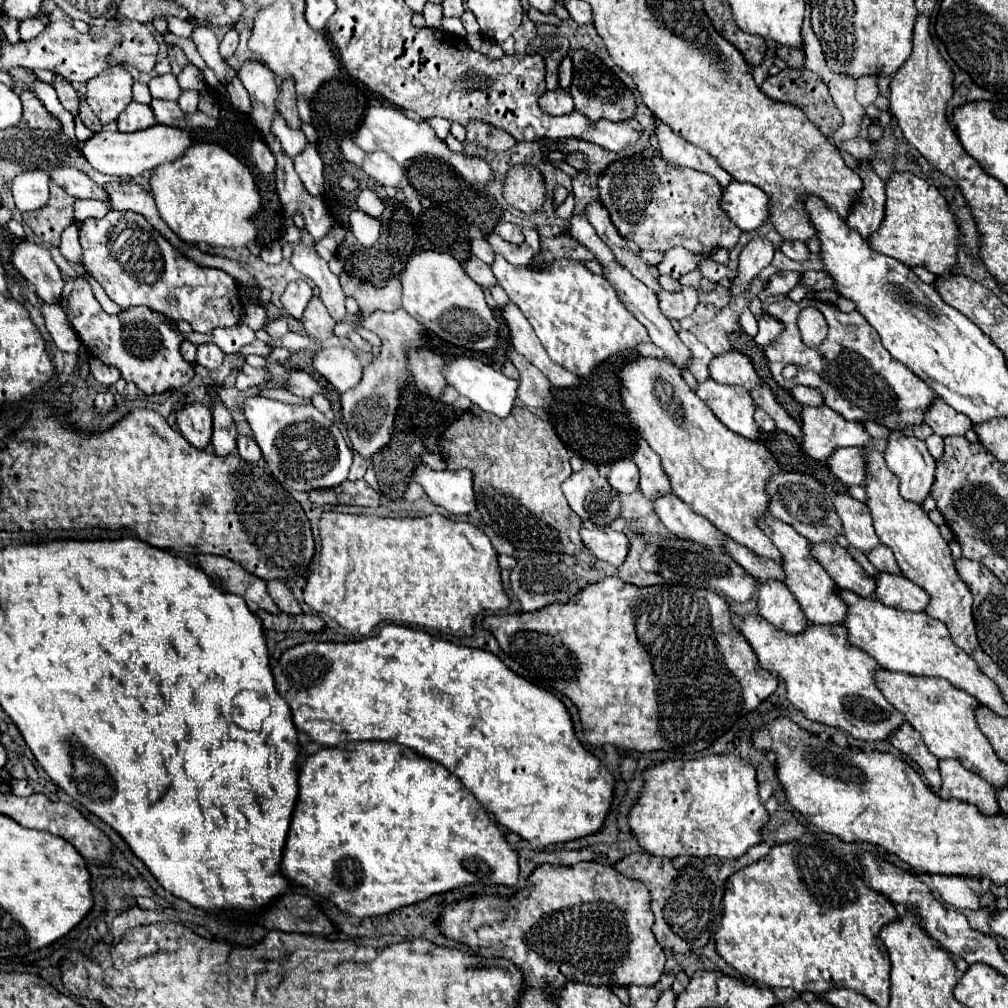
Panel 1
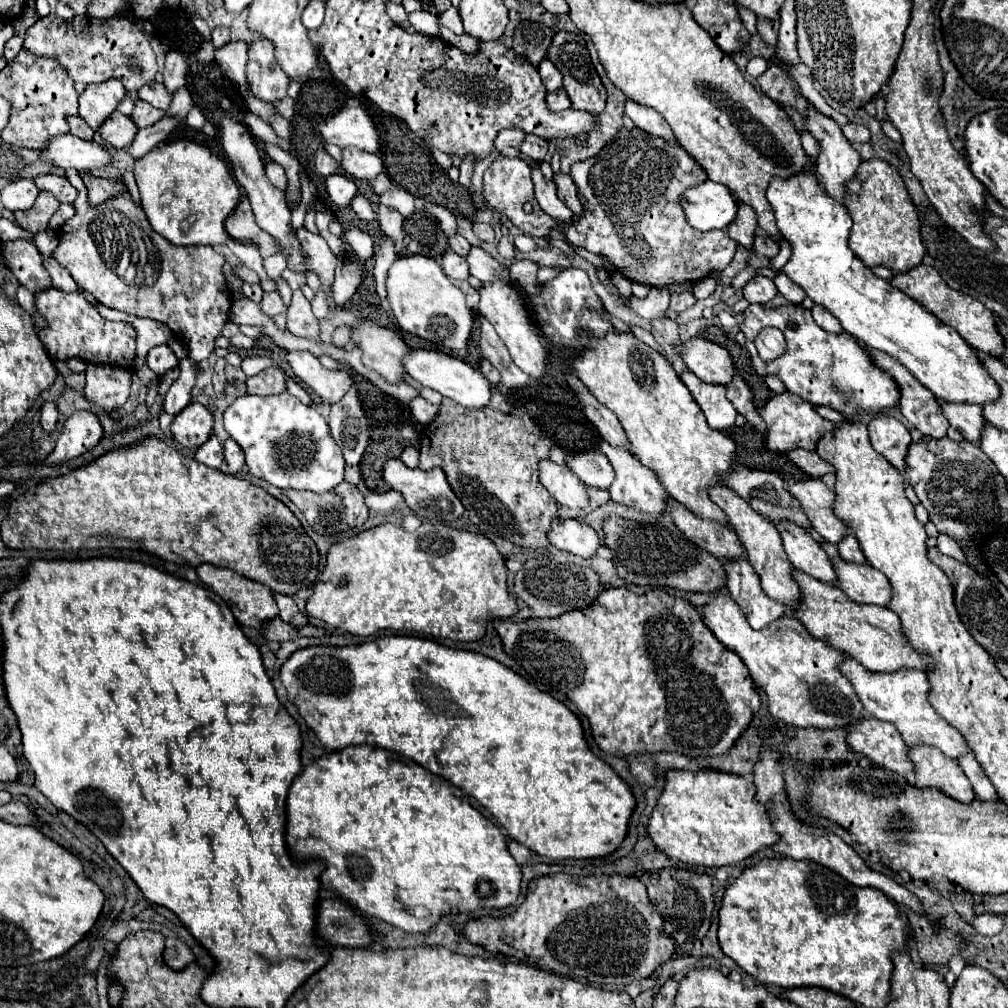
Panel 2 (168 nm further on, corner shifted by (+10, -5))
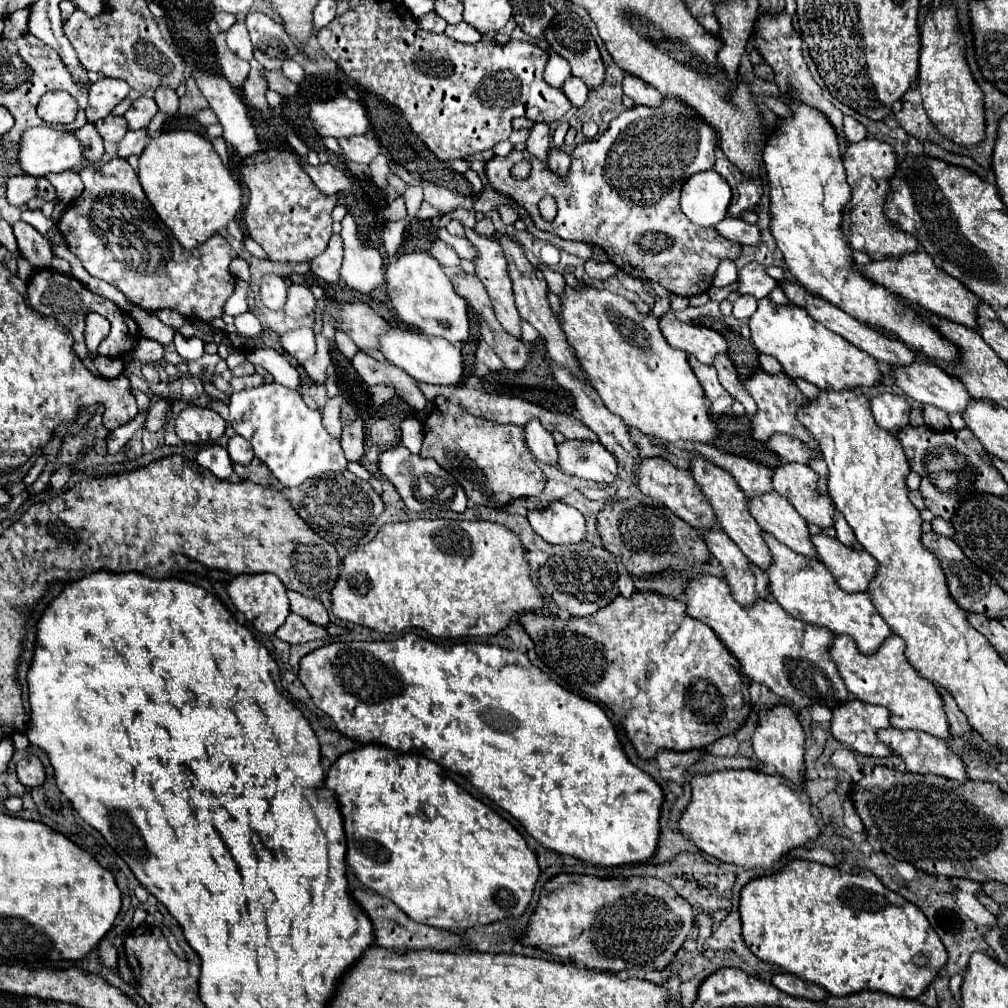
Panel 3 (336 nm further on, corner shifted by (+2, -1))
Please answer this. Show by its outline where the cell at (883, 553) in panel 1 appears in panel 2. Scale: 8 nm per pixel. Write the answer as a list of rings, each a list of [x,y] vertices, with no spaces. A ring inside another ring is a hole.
[[[853,532],[843,540],[843,542],[839,542],[839,556],[843,558],[843,560],[847,560],[847,562],[857,562],[857,564],[867,564],[867,558],[863,556],[863,552],[861,552],[861,548],[859,548],[859,542],[857,542],[857,538],[853,536]]]

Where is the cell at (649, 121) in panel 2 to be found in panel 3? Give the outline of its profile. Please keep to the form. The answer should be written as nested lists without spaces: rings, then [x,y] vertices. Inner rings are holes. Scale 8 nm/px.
[[[635,76],[623,78],[623,92],[635,100],[635,104],[645,104],[645,106],[659,106],[661,104],[661,94],[645,84],[643,80],[637,80]]]

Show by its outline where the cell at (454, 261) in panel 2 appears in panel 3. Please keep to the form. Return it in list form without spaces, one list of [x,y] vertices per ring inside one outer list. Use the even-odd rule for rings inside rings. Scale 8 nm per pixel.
[[[435,240],[435,244],[431,244],[431,248],[429,248],[429,254],[435,256],[435,260],[439,260],[441,266],[447,266],[447,268],[459,266],[459,262],[461,262],[459,256],[455,254],[453,246],[449,246],[443,240]]]

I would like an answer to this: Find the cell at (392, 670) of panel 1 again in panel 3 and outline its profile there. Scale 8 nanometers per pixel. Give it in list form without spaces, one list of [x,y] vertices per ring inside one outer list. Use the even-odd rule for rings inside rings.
[[[403,634],[401,638],[393,642],[351,642],[351,644],[327,644],[323,648],[313,650],[301,660],[299,668],[299,678],[303,686],[309,690],[313,696],[313,702],[319,710],[329,714],[339,732],[347,738],[361,740],[365,742],[377,742],[381,746],[389,746],[399,752],[407,754],[421,754],[439,766],[447,766],[445,770],[451,770],[455,774],[461,774],[467,778],[479,792],[483,792],[489,800],[493,800],[497,806],[507,810],[513,818],[517,818],[523,828],[545,848],[565,854],[565,856],[575,856],[583,862],[599,864],[599,866],[621,866],[621,864],[643,864],[645,860],[653,858],[659,848],[659,818],[661,818],[661,806],[663,806],[663,788],[641,768],[637,768],[625,754],[623,744],[619,740],[617,728],[605,714],[605,710],[587,700],[581,698],[557,682],[553,682],[543,670],[533,666],[523,652],[513,652],[505,650],[501,646],[489,646],[489,644],[477,644],[477,642],[465,642],[465,644],[435,644],[429,640],[421,640],[417,634]]]

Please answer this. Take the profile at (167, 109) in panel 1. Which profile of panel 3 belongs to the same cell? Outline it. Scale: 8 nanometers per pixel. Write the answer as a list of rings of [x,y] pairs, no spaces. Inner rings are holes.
[[[141,96],[141,98],[131,102],[129,110],[123,116],[125,116],[127,124],[129,124],[129,130],[141,130],[151,122],[151,118],[157,112],[159,112],[159,108],[157,108],[155,100],[149,98],[149,96]]]

